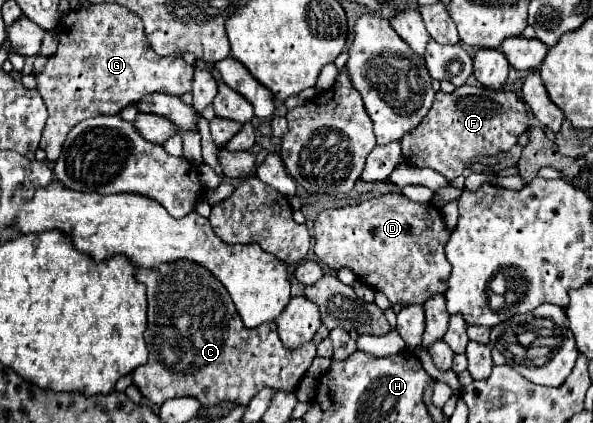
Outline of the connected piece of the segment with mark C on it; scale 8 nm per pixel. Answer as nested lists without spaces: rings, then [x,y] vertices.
[[[165,262],[163,266],[155,266],[155,270],[137,268],[135,280],[147,288],[149,308],[145,342],[149,350],[149,362],[133,372],[133,384],[157,406],[163,406],[163,402],[169,398],[181,396],[197,398],[201,406],[215,406],[219,402],[245,406],[263,388],[293,392],[317,356],[317,345],[313,340],[295,350],[287,350],[287,346],[283,346],[279,340],[275,322],[261,324],[253,330],[245,328],[225,286],[195,262]]]

